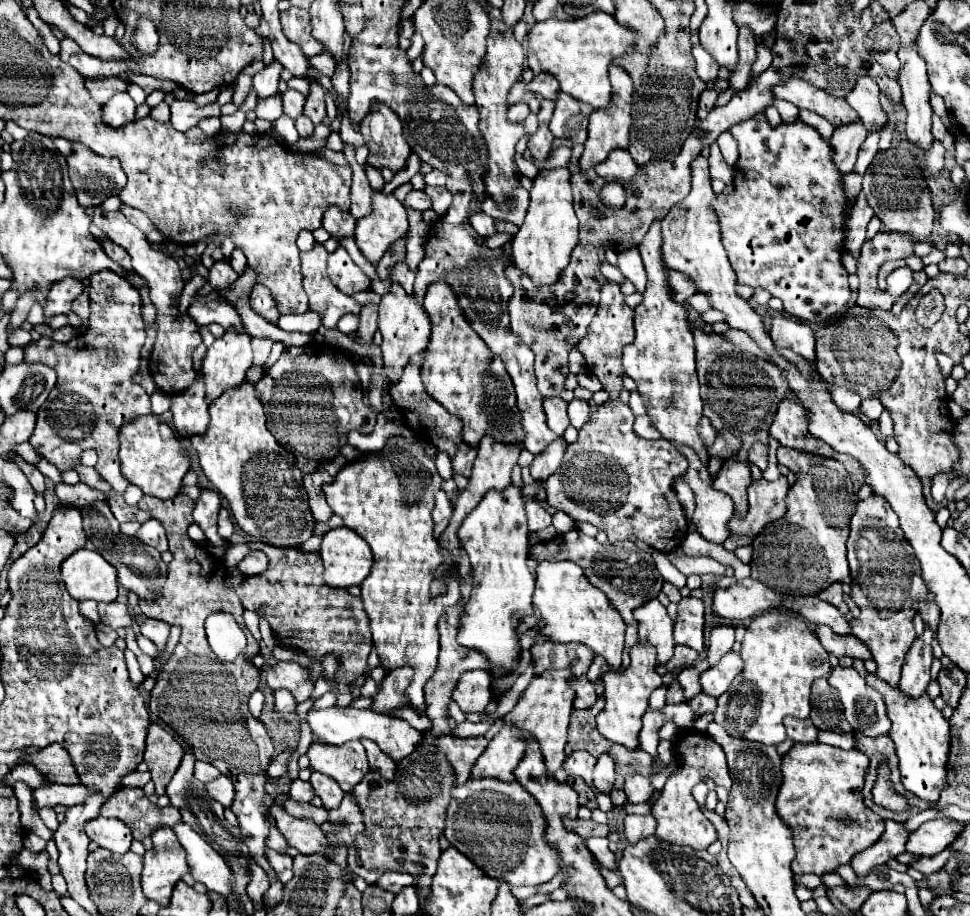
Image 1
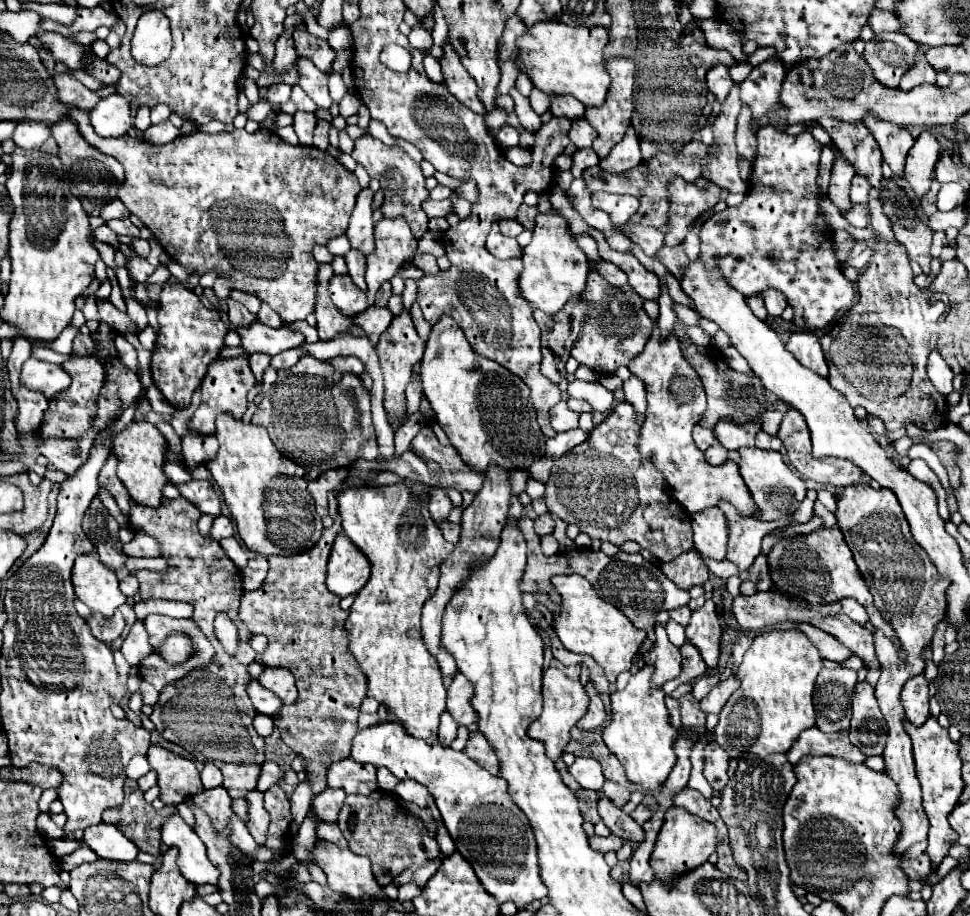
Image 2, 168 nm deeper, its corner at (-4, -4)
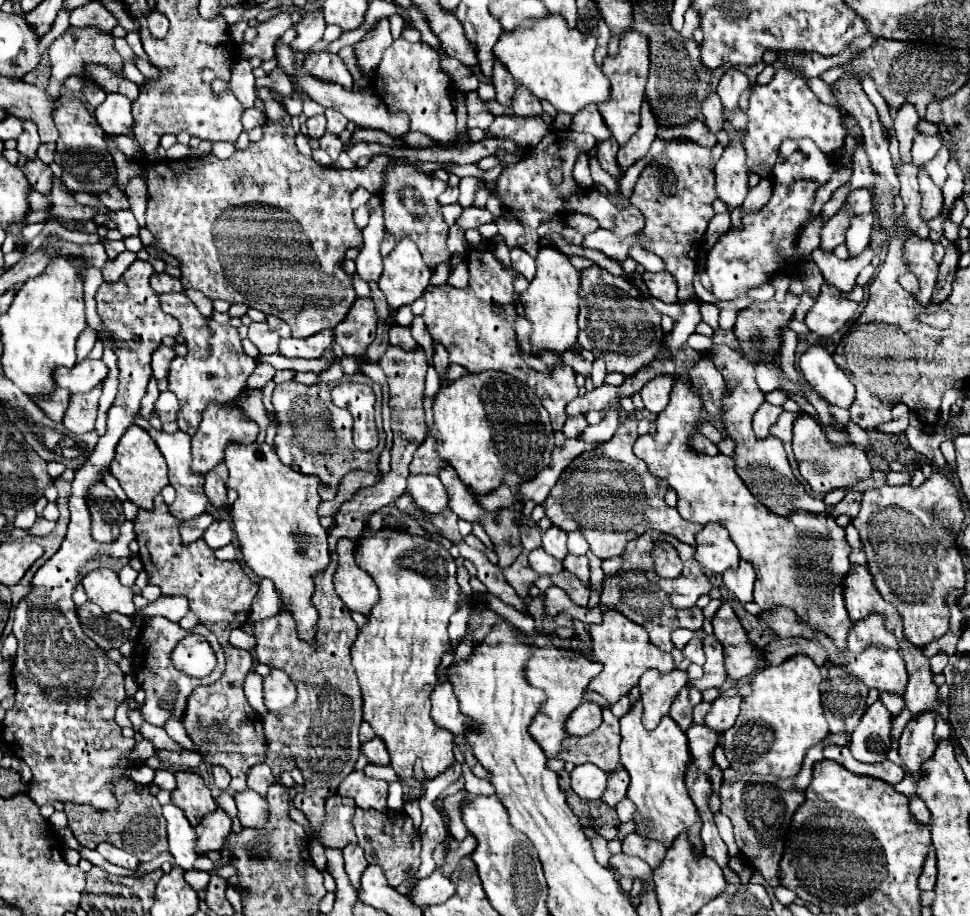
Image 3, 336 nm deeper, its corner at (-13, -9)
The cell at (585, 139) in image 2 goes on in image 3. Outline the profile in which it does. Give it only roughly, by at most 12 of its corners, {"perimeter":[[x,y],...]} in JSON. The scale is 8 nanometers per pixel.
{"perimeter":[[616,140],[598,142],[598,162],[612,176],[620,178],[616,166]]}

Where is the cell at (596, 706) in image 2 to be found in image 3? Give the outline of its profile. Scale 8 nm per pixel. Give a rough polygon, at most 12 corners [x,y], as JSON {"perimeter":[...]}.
{"perimeter":[[584,702],[568,716],[570,736],[586,736],[602,724],[600,708]]}

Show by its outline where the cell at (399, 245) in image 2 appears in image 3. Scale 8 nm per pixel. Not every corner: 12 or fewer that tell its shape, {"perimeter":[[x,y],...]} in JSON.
{"perimeter":[[412,240],[384,258],[378,288],[390,310],[422,298],[432,272]]}

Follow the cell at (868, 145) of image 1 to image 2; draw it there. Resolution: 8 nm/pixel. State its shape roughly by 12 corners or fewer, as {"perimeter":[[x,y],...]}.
{"perimeter":[[863,175],[851,181],[851,201],[867,203],[869,183]]}

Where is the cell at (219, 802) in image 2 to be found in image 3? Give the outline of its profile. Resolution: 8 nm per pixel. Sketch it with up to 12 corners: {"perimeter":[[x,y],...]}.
{"perimeter":[[224,810],[202,818],[196,826],[200,854],[220,850],[232,830]]}

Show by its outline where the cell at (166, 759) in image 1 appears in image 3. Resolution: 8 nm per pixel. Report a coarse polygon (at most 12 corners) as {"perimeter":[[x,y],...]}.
{"perimeter":[[176,774],[172,802],[192,826],[216,810],[202,776]]}

